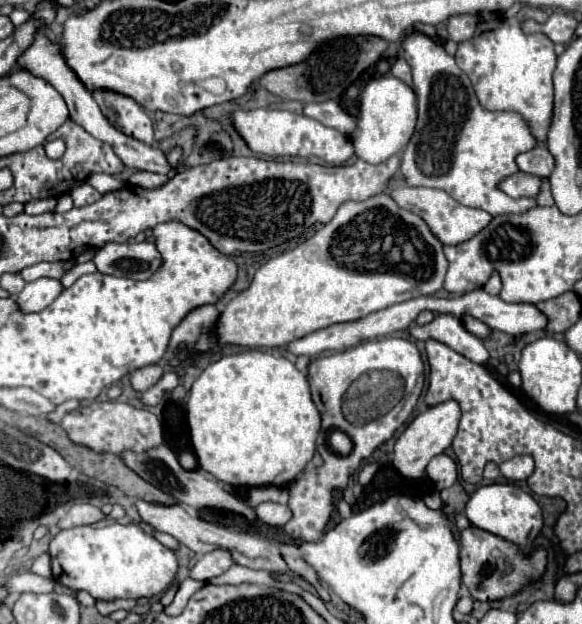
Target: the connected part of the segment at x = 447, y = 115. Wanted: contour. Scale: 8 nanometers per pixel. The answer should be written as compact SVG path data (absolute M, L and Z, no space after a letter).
M412 32L404 38L404 58L412 66L412 84L418 96L418 124L416 132L410 138L406 150L402 152L400 168L406 176L408 186L428 186L448 192L454 200L464 206L486 210L492 216L500 214L520 214L536 206L534 198L510 198L500 190L500 182L518 172L516 156L530 152L538 146L538 140L532 136L528 122L518 112L490 112L480 106L470 78L456 66L454 58L436 44L432 38Z

